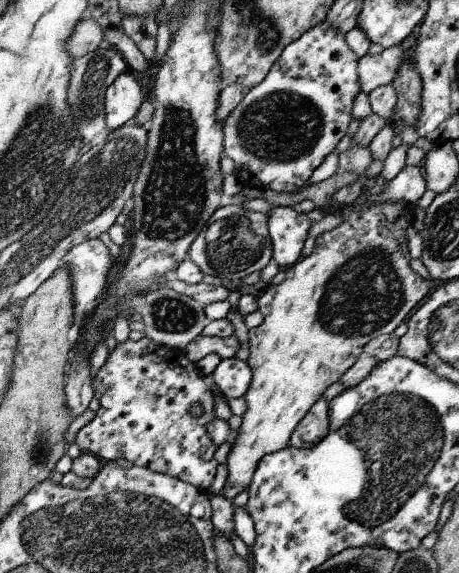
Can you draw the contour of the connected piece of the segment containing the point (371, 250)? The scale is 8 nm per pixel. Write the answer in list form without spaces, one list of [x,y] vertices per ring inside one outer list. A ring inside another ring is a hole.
[[[380,174],[373,178],[369,178],[364,187],[364,194],[353,204],[349,205],[350,208],[341,213],[341,217],[345,218],[337,228],[330,231],[321,233],[315,241],[314,249],[308,256],[302,256],[295,264],[286,268],[286,277],[278,284],[267,284],[264,291],[257,297],[258,310],[263,314],[263,323],[254,327],[248,332],[249,336],[249,357],[246,363],[252,368],[252,381],[249,388],[244,392],[243,398],[245,399],[247,410],[243,413],[242,424],[238,428],[237,436],[234,438],[234,443],[231,448],[228,448],[228,455],[226,459],[227,465],[227,478],[225,479],[225,486],[223,486],[222,496],[230,501],[238,497],[242,492],[248,490],[248,486],[252,481],[255,469],[258,462],[265,456],[289,446],[291,433],[295,430],[300,420],[305,418],[305,415],[311,407],[322,398],[323,393],[331,386],[340,380],[340,376],[358,361],[358,358],[363,354],[364,346],[373,338],[377,338],[382,334],[391,334],[401,324],[405,322],[412,312],[423,302],[428,294],[433,290],[437,284],[435,280],[426,280],[421,277],[417,272],[414,272],[409,267],[409,260],[411,259],[408,249],[408,238],[405,232],[406,226],[411,225],[409,215],[404,208],[404,205],[397,203],[367,203],[366,198],[369,195],[380,193],[387,185],[386,181]]]

